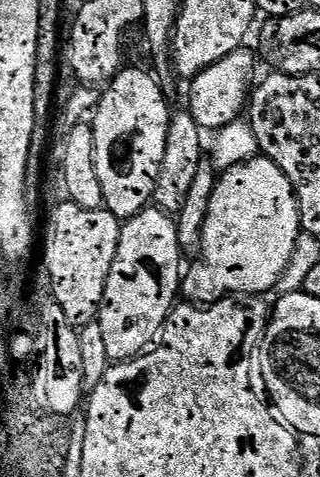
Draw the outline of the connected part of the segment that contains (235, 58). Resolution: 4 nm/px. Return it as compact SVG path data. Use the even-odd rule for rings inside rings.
M248 47L230 51L230 55L226 55L226 59L218 59L218 63L206 67L206 71L202 71L196 77L191 78L192 90L188 93L186 109L187 112L194 115L194 119L200 125L201 130L219 131L234 124L235 121L241 120L242 114L249 104L254 82L257 80L255 77L258 57L253 50L252 53Z

